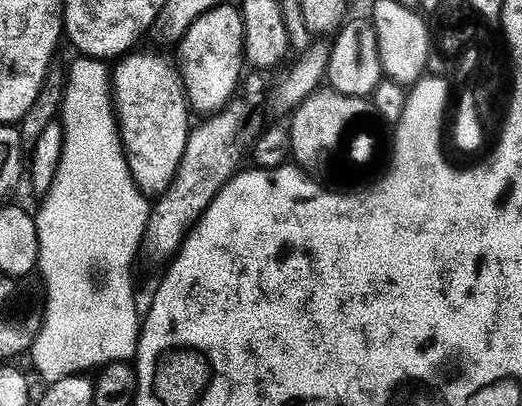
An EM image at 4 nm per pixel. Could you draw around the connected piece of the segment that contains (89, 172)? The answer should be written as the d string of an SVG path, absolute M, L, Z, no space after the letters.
M85 55L77 58L68 65L68 80L65 86L65 97L62 101L60 112L60 122L63 129L63 157L60 159L59 170L56 171L55 181L48 186L50 193L46 197L46 202L42 205L42 210L37 210L36 220L38 223L38 269L42 273L42 281L46 284L46 305L44 301L44 316L42 318L42 329L38 332L38 337L34 340L32 358L34 365L38 368L40 376L46 380L46 383L53 383L60 379L68 379L79 375L89 374L91 371L97 371L103 365L111 365L117 361L127 363L133 362L134 356L140 350L140 313L138 317L138 301L134 298L134 277L130 273L106 273L99 279L98 285L90 285L86 278L86 265L130 265L138 257L138 249L143 248L144 238L146 236L146 224L150 218L152 208L151 202L138 189L138 185L132 179L130 168L126 162L126 151L122 148L122 135L116 110L112 102L112 73L108 68L107 62L102 59L95 59Z

